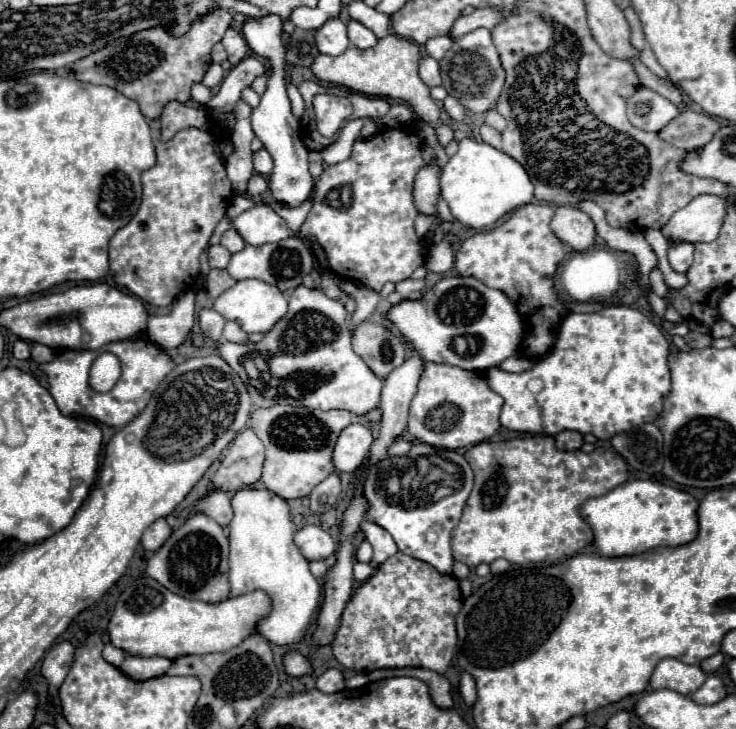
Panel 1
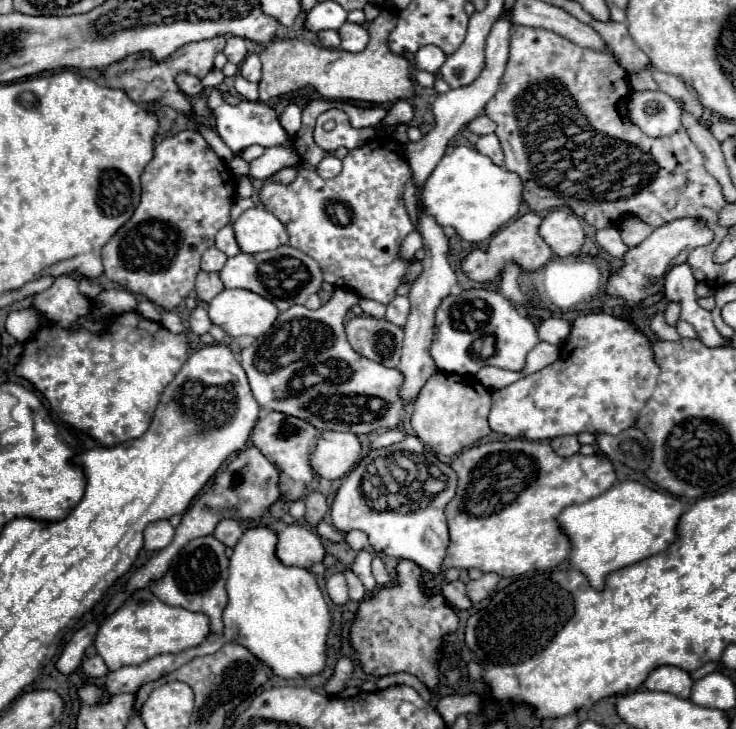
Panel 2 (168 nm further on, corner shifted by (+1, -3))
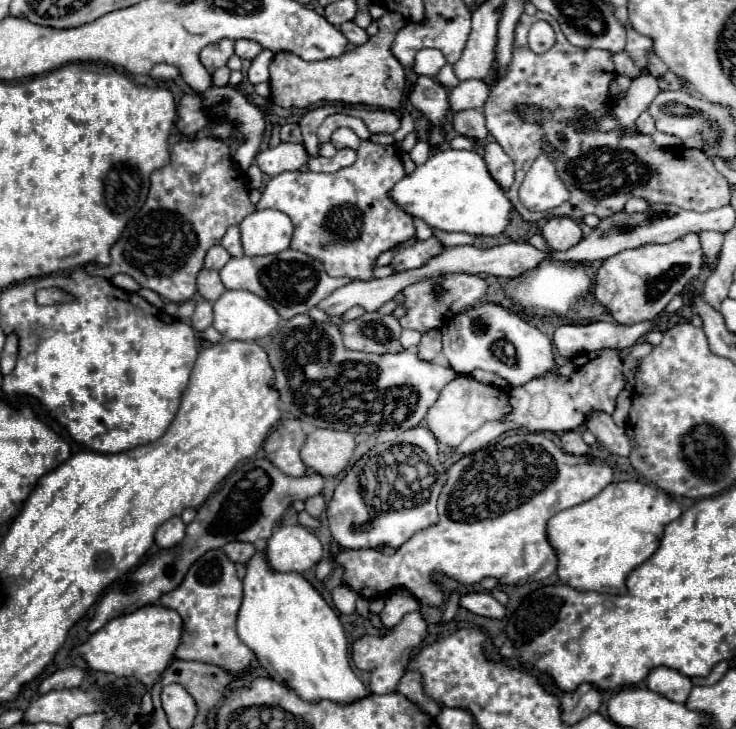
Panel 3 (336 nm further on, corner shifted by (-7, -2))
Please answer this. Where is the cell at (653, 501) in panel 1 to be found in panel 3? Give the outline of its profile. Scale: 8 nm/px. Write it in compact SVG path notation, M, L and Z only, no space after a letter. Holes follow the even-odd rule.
M622 481L622 483L610 483L604 487L596 497L592 497L586 503L580 503L576 507L564 509L556 513L548 521L548 537L558 553L558 575L560 581L572 585L580 591L598 591L598 593L612 593L612 595L624 595L626 593L626 577L628 573L642 565L660 545L660 539L664 537L664 529L668 523L672 523L676 517L680 517L682 509L680 505L662 489L650 487L640 481Z

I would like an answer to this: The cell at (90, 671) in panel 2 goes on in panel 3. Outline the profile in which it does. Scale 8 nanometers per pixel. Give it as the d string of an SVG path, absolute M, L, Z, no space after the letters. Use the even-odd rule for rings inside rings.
M68 667L62 671L56 671L54 675L46 677L40 683L40 693L48 693L52 689L70 689L70 687L80 687L80 681L86 677L86 671L80 667Z

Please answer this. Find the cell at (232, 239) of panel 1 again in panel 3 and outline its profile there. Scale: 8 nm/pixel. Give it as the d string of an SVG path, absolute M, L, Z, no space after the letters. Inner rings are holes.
M234 225L226 231L226 235L222 237L222 247L232 255L232 257L242 257L242 243L240 243L240 229Z

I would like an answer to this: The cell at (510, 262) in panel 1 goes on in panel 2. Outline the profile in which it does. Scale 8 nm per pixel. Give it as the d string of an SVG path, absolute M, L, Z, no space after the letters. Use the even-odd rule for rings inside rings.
M528 212L520 218L516 218L512 224L500 228L492 240L490 240L490 246L486 252L482 250L474 250L466 256L466 260L462 262L462 270L468 278L476 280L476 282L492 282L496 278L500 278L502 270L506 264L510 262L518 262L524 270L536 270L540 266L544 266L550 258L552 258L552 250L550 246L540 238L538 234L538 228L540 228L540 222L542 218L536 216L534 212Z

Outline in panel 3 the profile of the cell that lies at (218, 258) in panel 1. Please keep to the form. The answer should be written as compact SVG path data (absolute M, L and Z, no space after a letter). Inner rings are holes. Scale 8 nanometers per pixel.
M214 245L208 253L206 253L206 269L222 269L226 263L230 261L230 253L222 247L222 245Z

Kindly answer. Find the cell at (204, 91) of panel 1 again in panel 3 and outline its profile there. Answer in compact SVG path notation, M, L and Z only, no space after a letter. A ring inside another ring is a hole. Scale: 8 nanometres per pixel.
M160 63L160 65L154 65L152 67L150 75L156 77L156 79L176 79L176 77L180 77L180 71L176 67L172 67L172 65Z

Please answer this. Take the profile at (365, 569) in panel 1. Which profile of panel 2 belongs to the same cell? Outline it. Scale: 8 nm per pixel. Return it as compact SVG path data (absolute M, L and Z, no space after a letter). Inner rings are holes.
M346 572L346 582L348 582L348 588L350 588L350 600L360 602L364 598L366 590L364 590L362 582L358 580L358 576L354 572Z

